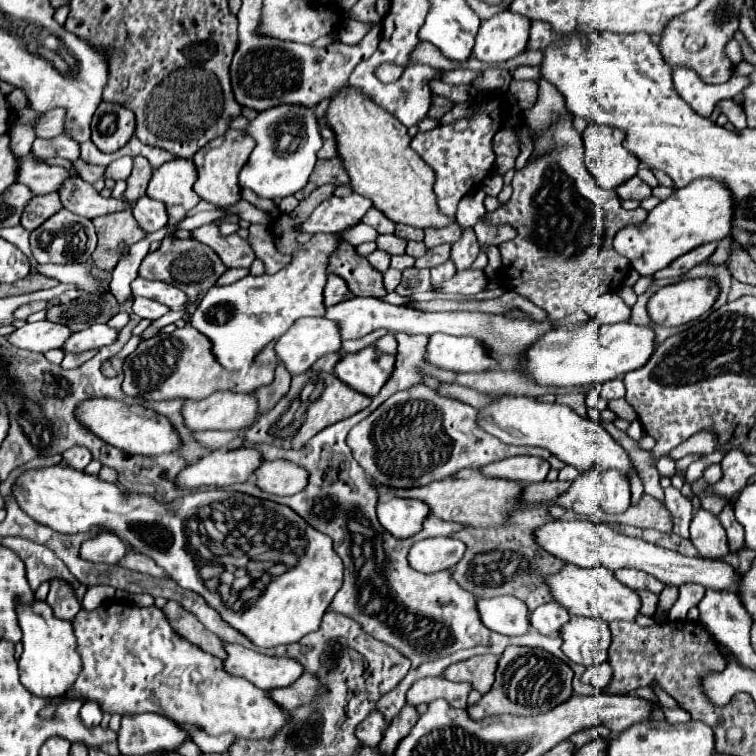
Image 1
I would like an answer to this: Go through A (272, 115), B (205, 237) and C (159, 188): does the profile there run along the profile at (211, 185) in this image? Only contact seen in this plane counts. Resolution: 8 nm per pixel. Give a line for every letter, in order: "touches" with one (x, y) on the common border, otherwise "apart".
A: touches (249, 156)
B: apart
C: touches (195, 180)

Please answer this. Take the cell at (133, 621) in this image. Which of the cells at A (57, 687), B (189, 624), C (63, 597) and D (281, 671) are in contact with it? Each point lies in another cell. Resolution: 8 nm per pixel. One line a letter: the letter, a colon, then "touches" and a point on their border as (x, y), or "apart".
A: touches (77, 653)
B: touches (187, 638)
C: touches (75, 614)
D: touches (243, 677)

